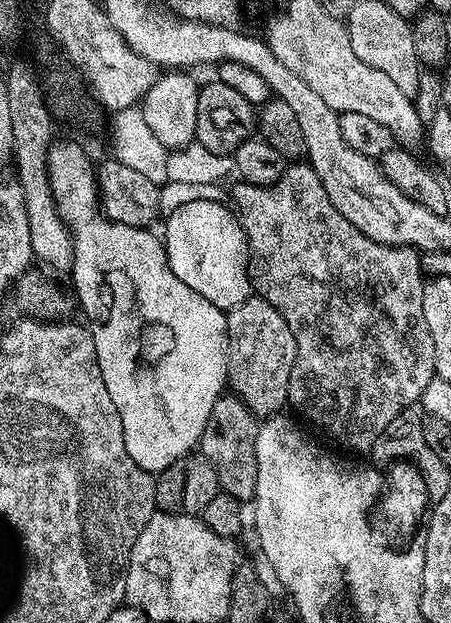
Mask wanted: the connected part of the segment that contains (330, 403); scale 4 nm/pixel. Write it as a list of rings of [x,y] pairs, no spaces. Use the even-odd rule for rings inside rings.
[[[308,163],[286,164],[284,175],[273,185],[252,185],[243,180],[238,180],[236,184],[231,189],[231,201],[233,197],[232,204],[249,244],[249,280],[252,292],[271,303],[271,307],[275,307],[275,311],[279,311],[279,315],[287,319],[291,335],[295,335],[297,354],[295,367],[291,367],[288,404],[294,405],[311,424],[330,433],[339,444],[346,445],[349,449],[372,450],[375,439],[383,435],[387,423],[391,423],[391,419],[395,419],[395,415],[399,415],[404,409],[416,406],[427,383],[433,381],[435,376],[435,343],[431,343],[431,331],[427,331],[427,319],[423,319],[421,253],[411,246],[387,246],[363,235],[328,201],[319,175]]]

